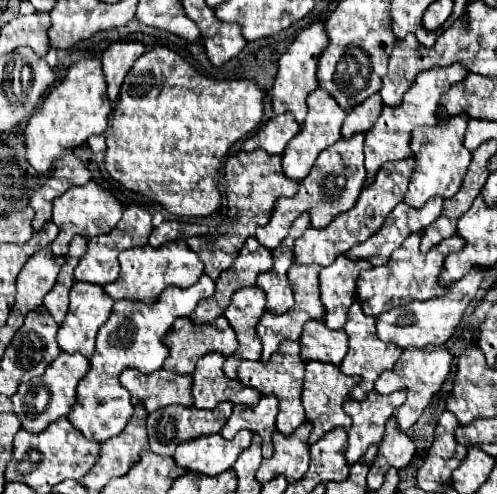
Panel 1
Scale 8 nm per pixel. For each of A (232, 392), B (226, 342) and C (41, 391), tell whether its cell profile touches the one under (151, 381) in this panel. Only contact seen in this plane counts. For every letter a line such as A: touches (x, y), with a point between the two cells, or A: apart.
A: touches (190, 391)
B: touches (176, 372)
C: apart

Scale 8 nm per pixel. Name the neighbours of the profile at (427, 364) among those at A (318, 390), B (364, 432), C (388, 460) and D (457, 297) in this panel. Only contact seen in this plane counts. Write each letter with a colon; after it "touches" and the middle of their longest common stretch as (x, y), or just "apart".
A: apart
B: touches (391, 393)
C: touches (397, 425)
D: touches (423, 348)

